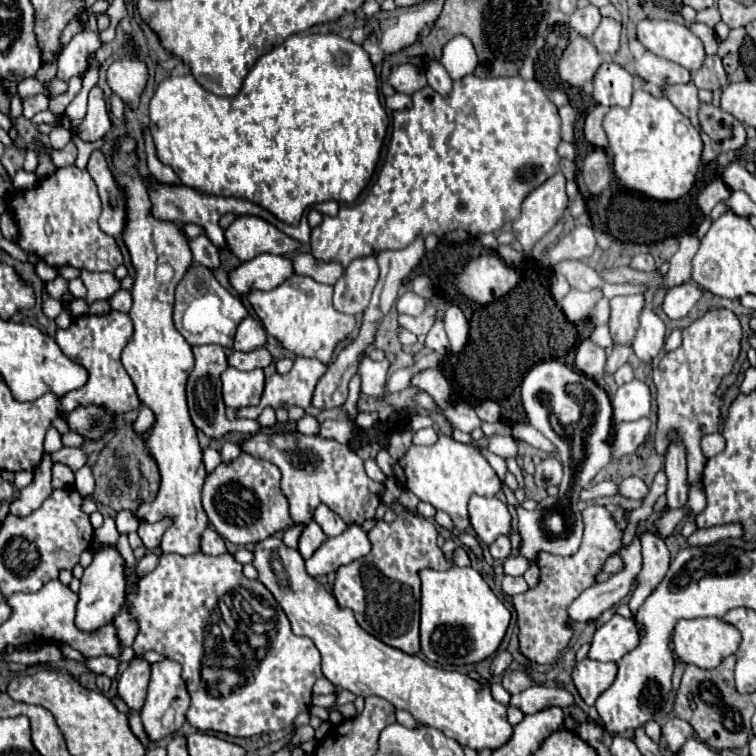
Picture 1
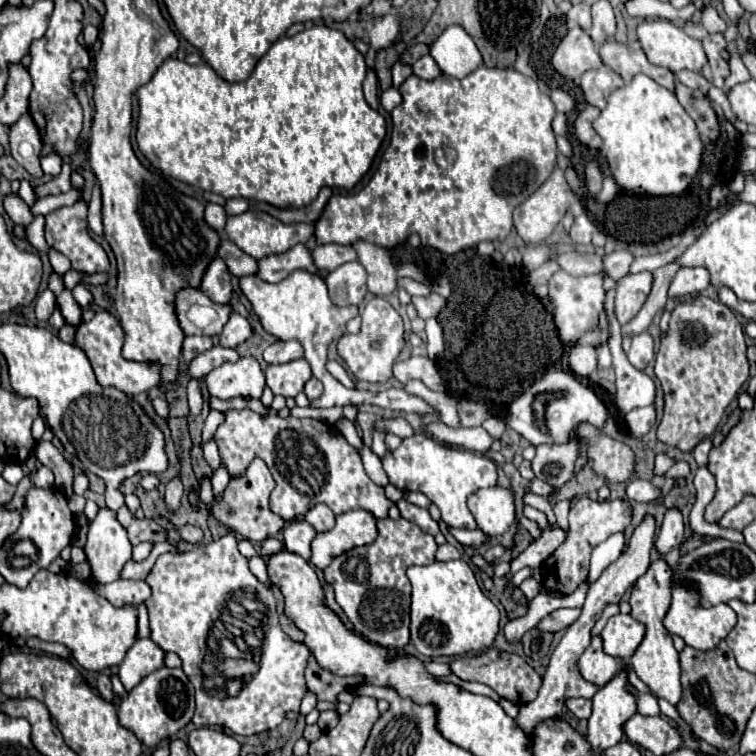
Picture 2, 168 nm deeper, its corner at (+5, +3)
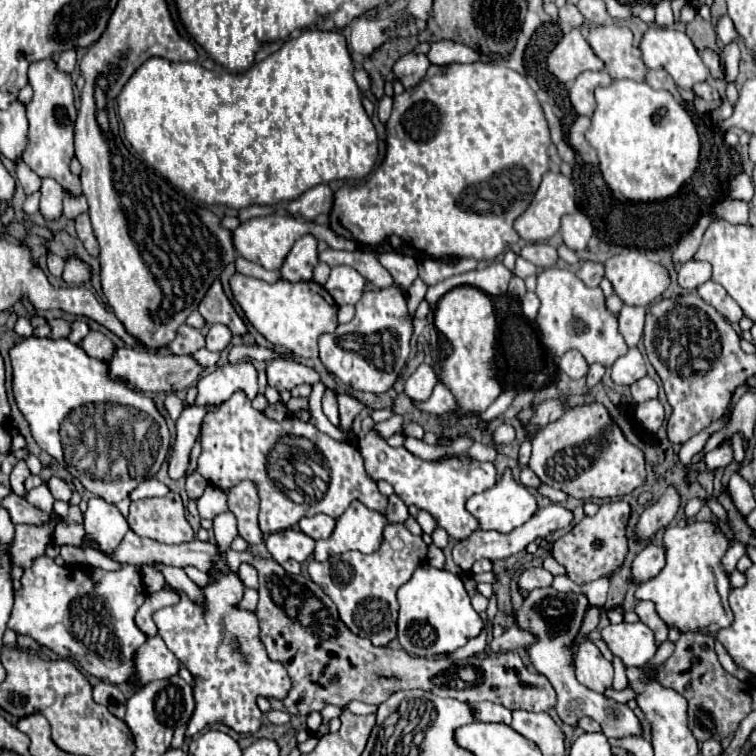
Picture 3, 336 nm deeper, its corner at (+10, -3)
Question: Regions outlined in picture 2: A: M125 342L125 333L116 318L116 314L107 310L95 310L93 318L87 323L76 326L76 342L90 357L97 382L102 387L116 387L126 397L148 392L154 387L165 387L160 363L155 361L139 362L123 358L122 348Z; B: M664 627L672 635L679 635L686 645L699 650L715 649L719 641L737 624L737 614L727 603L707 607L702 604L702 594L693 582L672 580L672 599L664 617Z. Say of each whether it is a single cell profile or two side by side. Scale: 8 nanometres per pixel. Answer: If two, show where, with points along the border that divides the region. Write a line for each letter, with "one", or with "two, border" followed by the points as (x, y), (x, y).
A: one
B: one

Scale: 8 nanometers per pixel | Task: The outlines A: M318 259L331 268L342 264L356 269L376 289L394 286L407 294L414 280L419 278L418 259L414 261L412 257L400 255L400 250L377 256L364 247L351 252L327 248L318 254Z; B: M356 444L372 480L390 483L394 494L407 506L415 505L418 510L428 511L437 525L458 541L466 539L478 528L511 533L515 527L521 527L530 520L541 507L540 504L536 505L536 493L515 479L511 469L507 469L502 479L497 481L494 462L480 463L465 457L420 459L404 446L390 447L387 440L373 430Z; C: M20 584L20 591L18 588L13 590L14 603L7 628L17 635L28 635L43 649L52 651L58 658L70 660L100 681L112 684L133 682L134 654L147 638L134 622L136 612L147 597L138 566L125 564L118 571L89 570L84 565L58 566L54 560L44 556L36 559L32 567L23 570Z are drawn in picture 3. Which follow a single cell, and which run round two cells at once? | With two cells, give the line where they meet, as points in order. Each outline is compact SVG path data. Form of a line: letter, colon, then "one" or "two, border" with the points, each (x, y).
A: two, border (378, 256), (378, 261), (389, 273), (393, 285)
B: two, border (497, 481), (482, 492), (472, 494), (464, 503), (465, 509), (477, 521), (479, 527)
C: one

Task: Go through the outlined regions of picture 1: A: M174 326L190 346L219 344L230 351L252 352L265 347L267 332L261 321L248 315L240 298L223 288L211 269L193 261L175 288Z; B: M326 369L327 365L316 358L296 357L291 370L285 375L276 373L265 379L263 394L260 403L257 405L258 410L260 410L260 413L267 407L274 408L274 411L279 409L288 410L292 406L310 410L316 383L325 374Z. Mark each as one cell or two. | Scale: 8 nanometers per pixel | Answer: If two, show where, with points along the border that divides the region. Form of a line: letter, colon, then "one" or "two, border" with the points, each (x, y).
A: two, border (249, 315), (237, 325), (234, 332), (232, 349)
B: one

